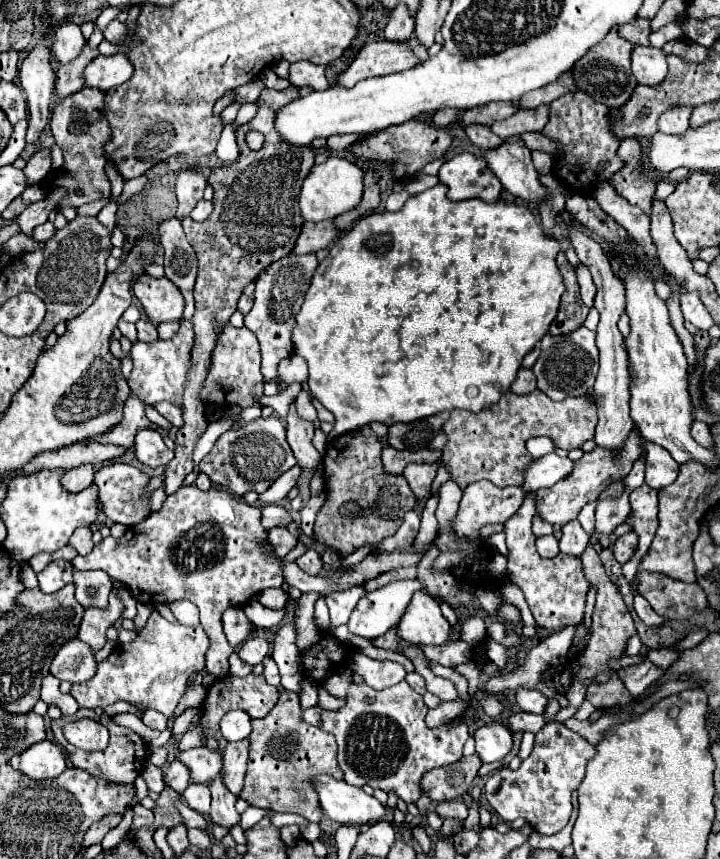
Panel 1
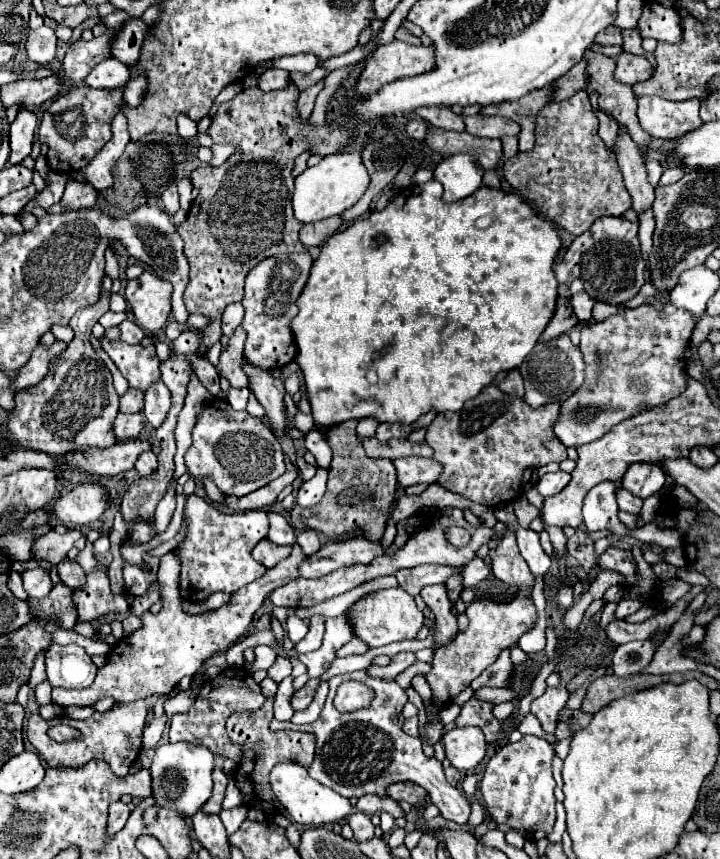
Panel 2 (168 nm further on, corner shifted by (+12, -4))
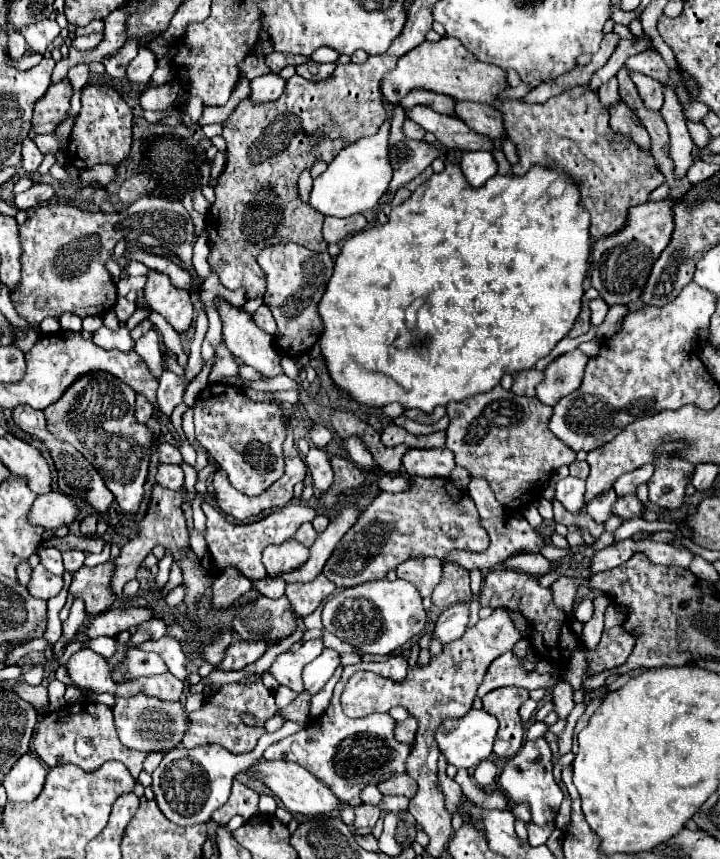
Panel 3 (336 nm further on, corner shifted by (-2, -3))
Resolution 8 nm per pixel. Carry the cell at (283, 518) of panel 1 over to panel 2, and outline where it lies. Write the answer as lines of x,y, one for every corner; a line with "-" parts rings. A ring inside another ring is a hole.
268,512
268,524
270,524
268,540
276,542
276,544
288,544
288,546
296,544
296,532
282,514

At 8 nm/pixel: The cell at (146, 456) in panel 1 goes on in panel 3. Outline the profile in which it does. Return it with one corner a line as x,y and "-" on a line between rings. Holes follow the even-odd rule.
160,463
158,473
156,473
156,483
166,487
166,489
172,489
172,491
180,493
182,487
184,487
184,471
178,465

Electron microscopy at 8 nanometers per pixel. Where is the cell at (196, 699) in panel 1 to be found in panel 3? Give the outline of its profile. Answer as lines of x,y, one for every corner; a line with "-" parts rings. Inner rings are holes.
90,701
64,705
62,709
48,713
40,721
34,733
32,745
34,745
34,753
38,755
38,759
42,759
48,767
54,767
58,763
74,763
82,767
84,771
94,771
94,769
100,769
106,761
114,759
114,761
124,763
134,779
138,779
142,771
142,763
146,759
146,753
126,749
118,741
112,709
108,705
90,703

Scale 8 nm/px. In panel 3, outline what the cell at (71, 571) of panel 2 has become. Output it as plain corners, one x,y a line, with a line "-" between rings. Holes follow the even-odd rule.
64,551
62,553
62,559
64,559
64,567
66,571
78,571
82,567
82,561
84,561
84,553
82,551

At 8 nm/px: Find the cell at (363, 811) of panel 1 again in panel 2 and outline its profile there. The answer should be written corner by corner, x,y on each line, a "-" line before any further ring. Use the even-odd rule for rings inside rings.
288,762
288,764
276,764
274,770
270,772
270,784
276,794
276,798
284,804
288,814
292,816
294,822
302,826
332,826
336,822
346,822
346,818
352,814
354,806
350,804
348,798
336,794
332,788
316,782
304,766

